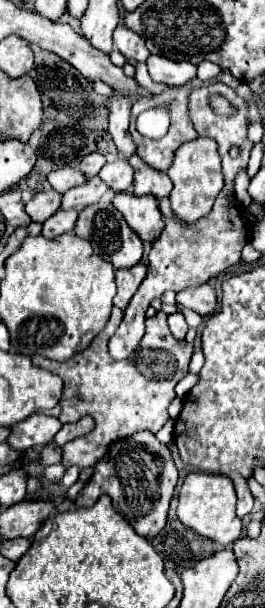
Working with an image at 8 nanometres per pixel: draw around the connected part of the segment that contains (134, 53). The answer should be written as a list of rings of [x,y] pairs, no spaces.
[[[120,25],[114,31],[114,45],[116,49],[128,57],[128,59],[136,59],[136,61],[146,61],[150,57],[150,51],[144,45],[144,39],[140,35],[136,35],[134,31],[126,29],[124,25]]]

